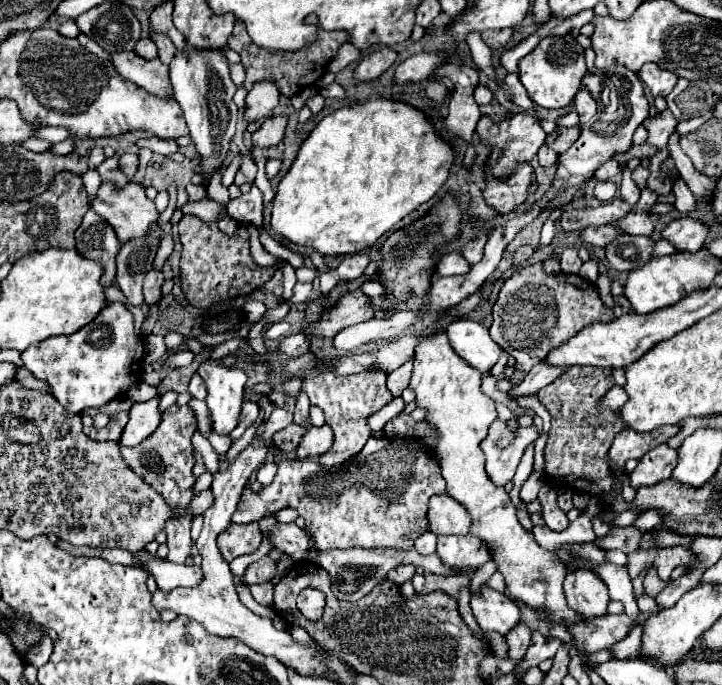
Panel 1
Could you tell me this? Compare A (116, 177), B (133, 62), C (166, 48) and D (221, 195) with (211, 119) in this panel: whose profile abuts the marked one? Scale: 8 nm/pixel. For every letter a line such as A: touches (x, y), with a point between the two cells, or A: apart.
A: apart
B: touches (169, 79)
C: touches (174, 58)
D: touches (212, 177)

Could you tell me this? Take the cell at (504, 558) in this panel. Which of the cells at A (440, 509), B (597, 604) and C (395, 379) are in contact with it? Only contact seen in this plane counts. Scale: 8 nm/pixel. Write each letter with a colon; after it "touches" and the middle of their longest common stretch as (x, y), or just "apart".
A: touches (461, 506)
B: touches (565, 597)
C: touches (411, 373)

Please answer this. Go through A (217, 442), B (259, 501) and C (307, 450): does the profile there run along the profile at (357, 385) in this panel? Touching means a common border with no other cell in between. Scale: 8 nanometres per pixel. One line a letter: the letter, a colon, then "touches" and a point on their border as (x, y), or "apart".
A: apart
B: touches (346, 460)
C: touches (333, 440)

